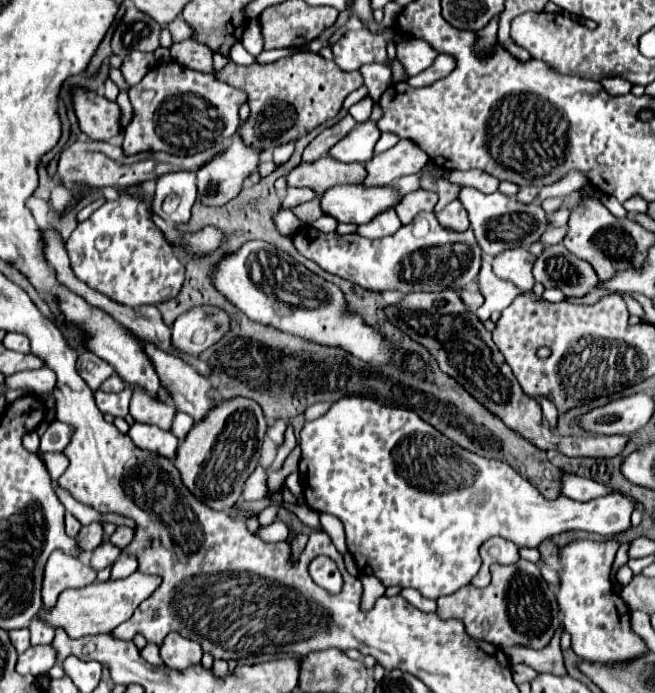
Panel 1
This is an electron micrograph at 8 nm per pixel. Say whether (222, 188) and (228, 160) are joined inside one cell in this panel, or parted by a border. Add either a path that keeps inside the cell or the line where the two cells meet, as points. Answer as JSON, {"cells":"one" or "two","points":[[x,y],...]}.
{"cells":"one","points":[[227,183]]}

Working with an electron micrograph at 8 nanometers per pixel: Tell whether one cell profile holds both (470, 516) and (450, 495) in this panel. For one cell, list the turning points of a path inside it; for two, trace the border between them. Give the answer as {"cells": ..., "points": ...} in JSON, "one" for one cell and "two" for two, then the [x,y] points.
{"cells":"one","points":[[454,511]]}

